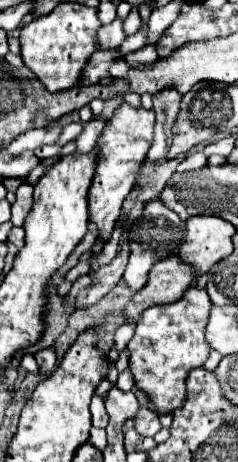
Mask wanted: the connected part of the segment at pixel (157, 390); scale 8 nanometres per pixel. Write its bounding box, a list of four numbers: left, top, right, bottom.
[129,286,211,412]

